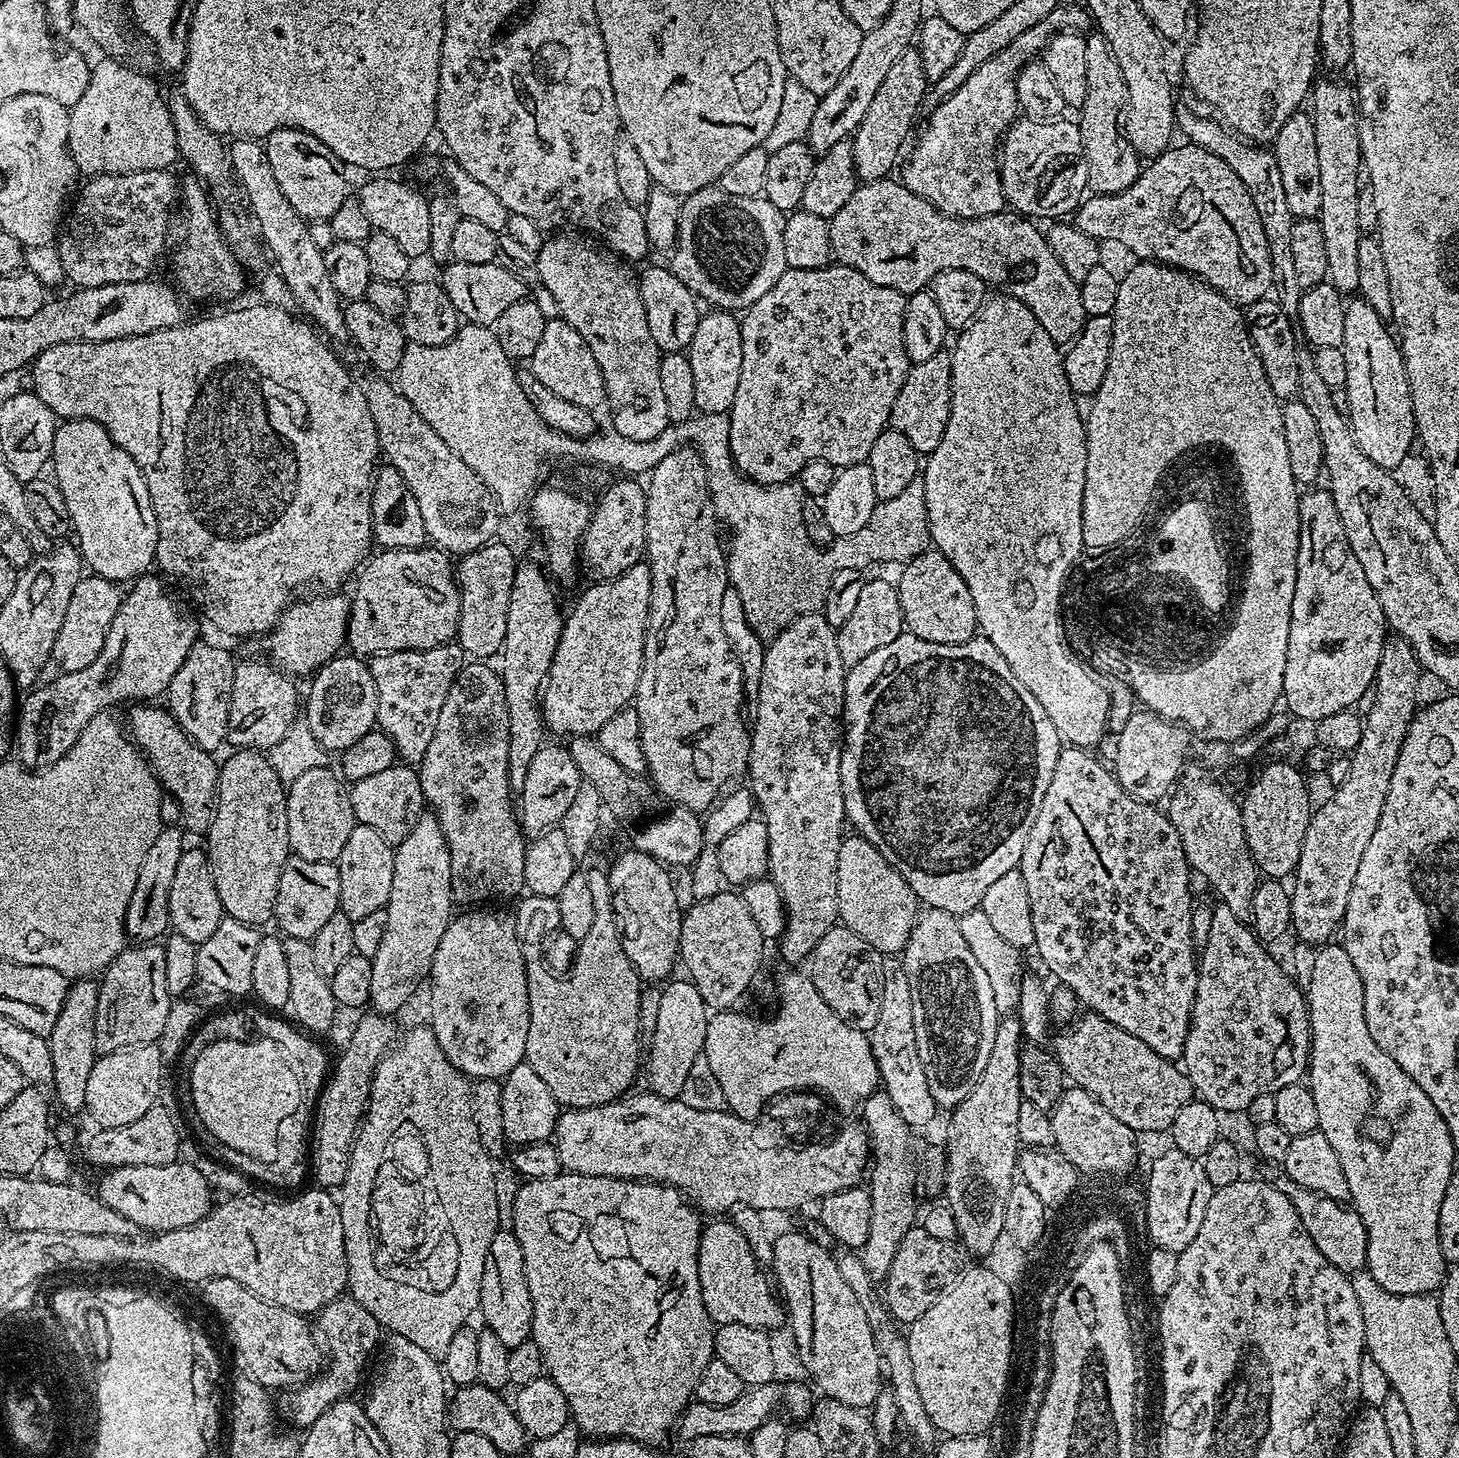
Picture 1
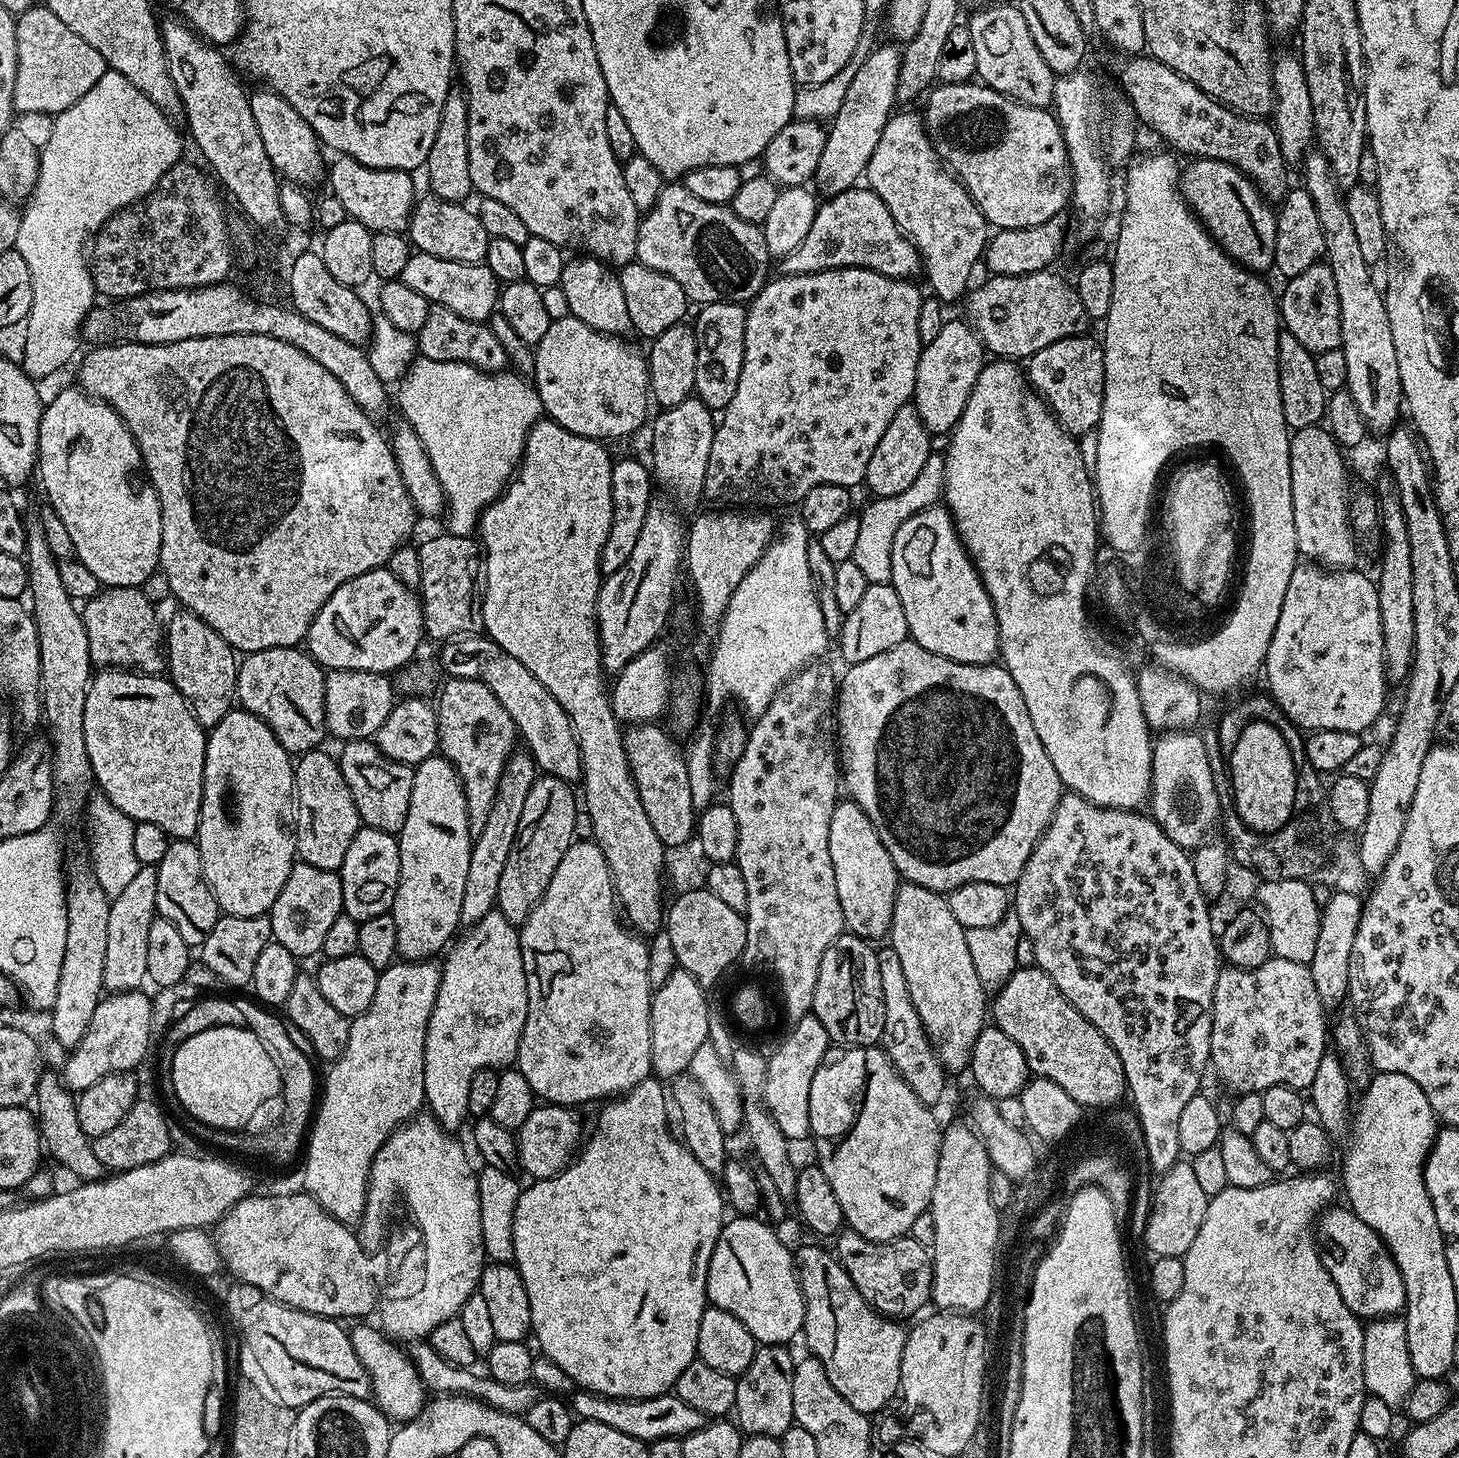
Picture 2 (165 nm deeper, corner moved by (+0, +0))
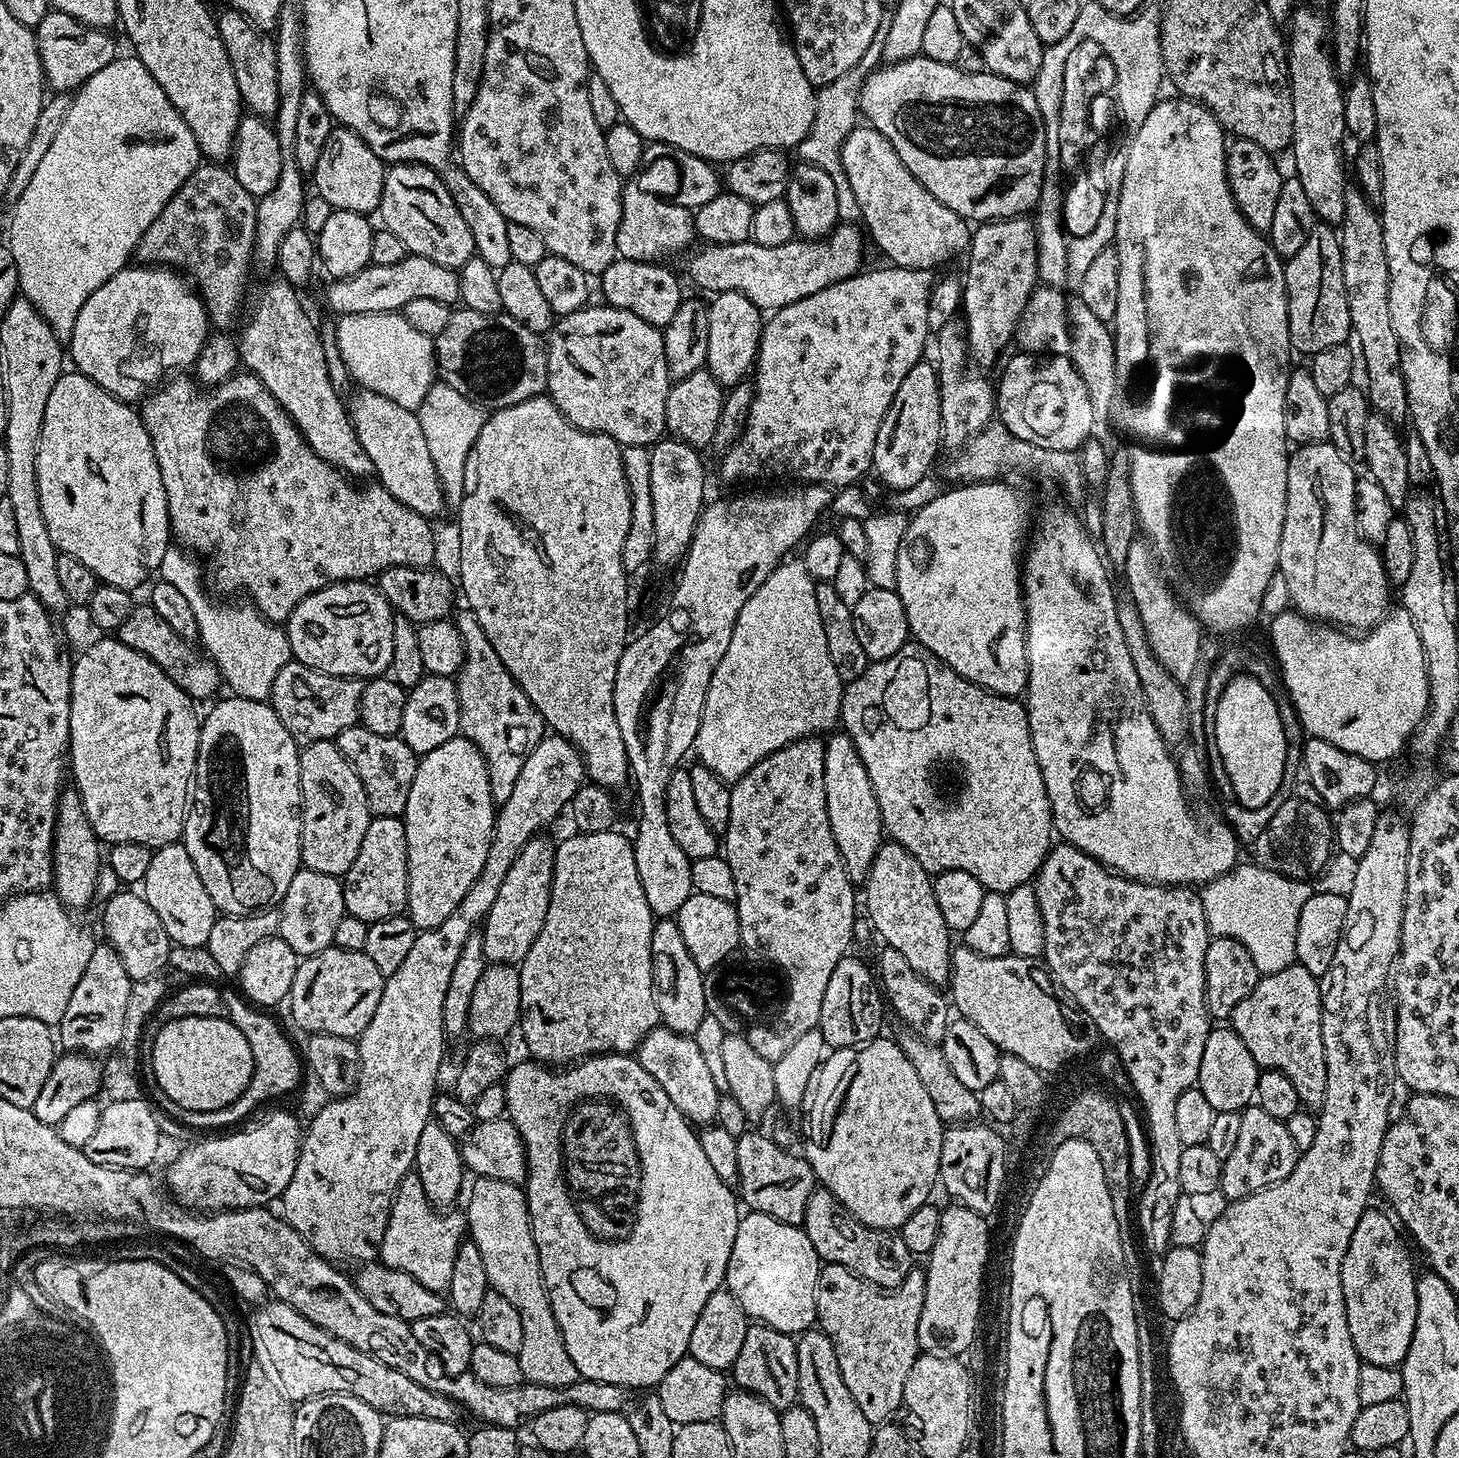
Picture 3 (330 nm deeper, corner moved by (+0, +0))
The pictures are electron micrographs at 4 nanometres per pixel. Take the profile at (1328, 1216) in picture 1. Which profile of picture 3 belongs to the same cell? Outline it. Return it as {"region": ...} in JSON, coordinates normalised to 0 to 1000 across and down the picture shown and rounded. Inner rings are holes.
{"region":[[[936,829],[931,841],[928,841],[928,846],[925,846],[925,855],[923,855],[918,872],[920,890],[923,893],[923,909],[925,909],[925,918],[933,933],[957,938],[962,936],[964,926],[966,926],[966,918],[972,904],[972,872],[965,859],[966,851],[961,847],[958,837],[947,829]]]}

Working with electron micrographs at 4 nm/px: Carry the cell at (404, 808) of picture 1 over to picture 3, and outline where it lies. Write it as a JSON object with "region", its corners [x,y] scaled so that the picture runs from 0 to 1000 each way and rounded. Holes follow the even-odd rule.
{"region":[[[246,495],[232,502],[229,510],[248,535],[253,558],[255,560],[276,560],[278,547],[281,547],[281,539],[284,536],[286,517],[281,514],[273,504],[256,503],[256,501],[251,501]]]}

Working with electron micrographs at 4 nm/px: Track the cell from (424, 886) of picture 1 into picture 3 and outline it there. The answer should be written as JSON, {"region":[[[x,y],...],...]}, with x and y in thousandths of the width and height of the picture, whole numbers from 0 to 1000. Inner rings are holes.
{"region":[[[314,503],[311,506],[308,506],[308,509],[303,509],[303,512],[300,512],[300,514],[295,514],[287,519],[284,536],[281,539],[281,547],[278,547],[278,556],[276,560],[278,569],[278,594],[280,595],[278,627],[282,630],[286,638],[303,635],[303,632],[306,632],[306,630],[308,630],[308,627],[311,627],[311,624],[314,624],[314,619],[317,619],[317,616],[319,616],[319,613],[322,610],[322,608],[325,608],[328,599],[330,599],[330,594],[333,594],[333,586],[336,586],[336,578],[337,577],[337,570],[340,566],[341,556],[341,553],[338,550],[336,545],[336,534],[333,528],[332,518],[329,516],[328,512],[325,512],[325,509],[322,509],[319,505]]]}

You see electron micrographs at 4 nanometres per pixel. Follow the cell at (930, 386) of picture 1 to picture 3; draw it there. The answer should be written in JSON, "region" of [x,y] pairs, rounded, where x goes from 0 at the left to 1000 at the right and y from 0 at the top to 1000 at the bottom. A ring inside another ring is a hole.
{"region":[[[704,147],[670,153],[663,165],[663,176],[659,214],[663,221],[663,243],[670,253],[677,252],[685,241],[694,235],[701,211],[711,197],[710,154]]]}

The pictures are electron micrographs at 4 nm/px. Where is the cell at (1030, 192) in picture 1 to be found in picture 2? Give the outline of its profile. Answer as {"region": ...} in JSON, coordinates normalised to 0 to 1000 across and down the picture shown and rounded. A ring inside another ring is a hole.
{"region":[[[674,56],[645,58],[635,64],[636,72],[632,76],[634,88],[640,89],[640,101],[648,115],[656,121],[668,136],[681,157],[711,155],[727,147],[735,134],[735,113],[727,83],[718,74],[699,71]]]}

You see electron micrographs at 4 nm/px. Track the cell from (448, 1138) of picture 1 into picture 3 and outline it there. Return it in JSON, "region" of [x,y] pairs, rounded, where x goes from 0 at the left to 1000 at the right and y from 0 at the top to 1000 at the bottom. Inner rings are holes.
{"region":[[[284,805],[277,807],[269,822],[267,835],[260,855],[260,866],[270,871],[276,871],[281,874],[281,877],[286,877],[286,879],[289,879],[289,882],[292,882],[293,885],[304,887],[308,879],[308,874],[311,874],[311,863],[314,860],[314,855],[319,850],[319,832],[310,831],[313,830],[302,830],[297,826],[293,822],[292,816],[289,816],[289,811]]]}

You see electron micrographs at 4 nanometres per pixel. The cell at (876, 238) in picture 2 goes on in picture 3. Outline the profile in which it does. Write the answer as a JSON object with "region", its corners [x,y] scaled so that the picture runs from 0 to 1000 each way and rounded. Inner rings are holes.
{"region":[[[576,152],[564,163],[544,163],[536,169],[522,169],[515,163],[502,167],[485,167],[480,173],[474,174],[475,176],[472,178],[472,189],[478,197],[483,198],[485,202],[505,200],[514,204],[518,211],[531,213],[559,202],[561,199],[566,199],[566,196],[572,193],[587,189],[591,184],[589,178],[592,176],[592,165],[594,167],[593,160],[586,153]]]}

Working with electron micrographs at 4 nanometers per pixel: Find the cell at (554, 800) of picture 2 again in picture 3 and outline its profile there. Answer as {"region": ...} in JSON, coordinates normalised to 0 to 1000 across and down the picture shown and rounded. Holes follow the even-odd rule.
{"region":[[[376,572],[364,573],[361,580],[358,580],[355,588],[352,588],[352,594],[350,594],[347,599],[347,605],[344,605],[341,610],[339,621],[336,621],[330,632],[332,659],[354,663],[361,657],[361,654],[363,654],[363,649],[366,649],[366,643],[369,643],[371,632],[374,632],[380,588],[381,579]]]}

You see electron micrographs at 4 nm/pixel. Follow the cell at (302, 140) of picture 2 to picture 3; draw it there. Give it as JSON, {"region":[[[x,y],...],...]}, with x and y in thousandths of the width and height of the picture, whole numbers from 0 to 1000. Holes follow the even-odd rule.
{"region":[[[154,5],[153,8],[154,9],[148,11],[148,17],[149,23],[152,26],[152,32],[155,32],[158,45],[160,45],[160,54],[163,56],[165,72],[172,79],[188,80],[191,75],[189,28],[184,23],[180,22],[175,16],[171,15],[166,9],[161,8],[158,5]]]}

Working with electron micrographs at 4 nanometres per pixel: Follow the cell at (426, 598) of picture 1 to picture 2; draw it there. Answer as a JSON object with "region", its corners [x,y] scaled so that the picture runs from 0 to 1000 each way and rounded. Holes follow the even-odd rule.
{"region":[[[264,388],[234,399],[234,402],[226,407],[212,429],[210,447],[223,460],[269,462],[283,455],[282,449],[287,446],[288,438],[290,440],[291,436],[287,408],[270,396]]]}

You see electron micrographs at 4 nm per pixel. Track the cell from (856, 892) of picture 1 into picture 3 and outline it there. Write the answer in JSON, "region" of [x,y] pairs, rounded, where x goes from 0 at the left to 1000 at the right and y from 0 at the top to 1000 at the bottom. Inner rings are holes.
{"region":[[[578,501],[571,501],[568,505],[570,505],[565,508],[565,536],[569,569],[581,601],[585,605],[589,605],[594,601],[607,571],[603,564],[599,539],[596,539],[596,531],[594,531],[594,525],[591,525],[591,520],[585,509]]]}

